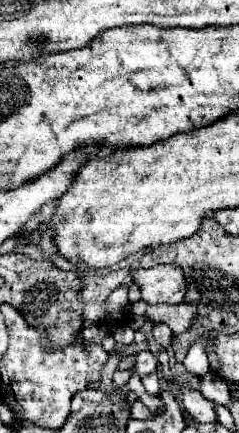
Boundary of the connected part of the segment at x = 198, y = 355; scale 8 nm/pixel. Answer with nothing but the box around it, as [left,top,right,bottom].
[183,338,211,378]

